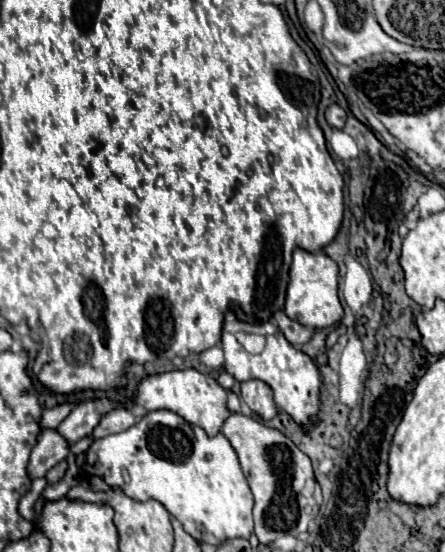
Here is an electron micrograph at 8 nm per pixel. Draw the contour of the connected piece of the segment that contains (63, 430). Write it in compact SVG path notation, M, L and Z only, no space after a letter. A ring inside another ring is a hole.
M110 400L82 402L62 420L62 424L56 428L56 432L72 446L78 440L82 440L84 436L88 436L88 432L92 432L92 428L98 424L100 416L104 412L110 412L112 408L116 408L116 404Z

